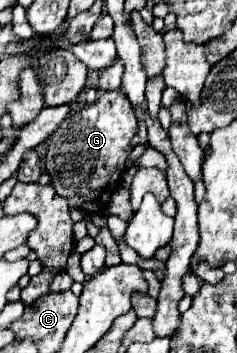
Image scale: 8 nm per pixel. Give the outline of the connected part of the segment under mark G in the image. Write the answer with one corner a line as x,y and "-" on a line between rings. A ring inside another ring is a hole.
107,91
93,105
73,111
49,137
45,155
45,171
51,175
55,193
65,197
71,209
81,209
89,215
103,213
109,203
109,197
103,197
103,193
117,185
125,173
125,163
133,149
131,139
137,131
139,121
129,99
121,91

